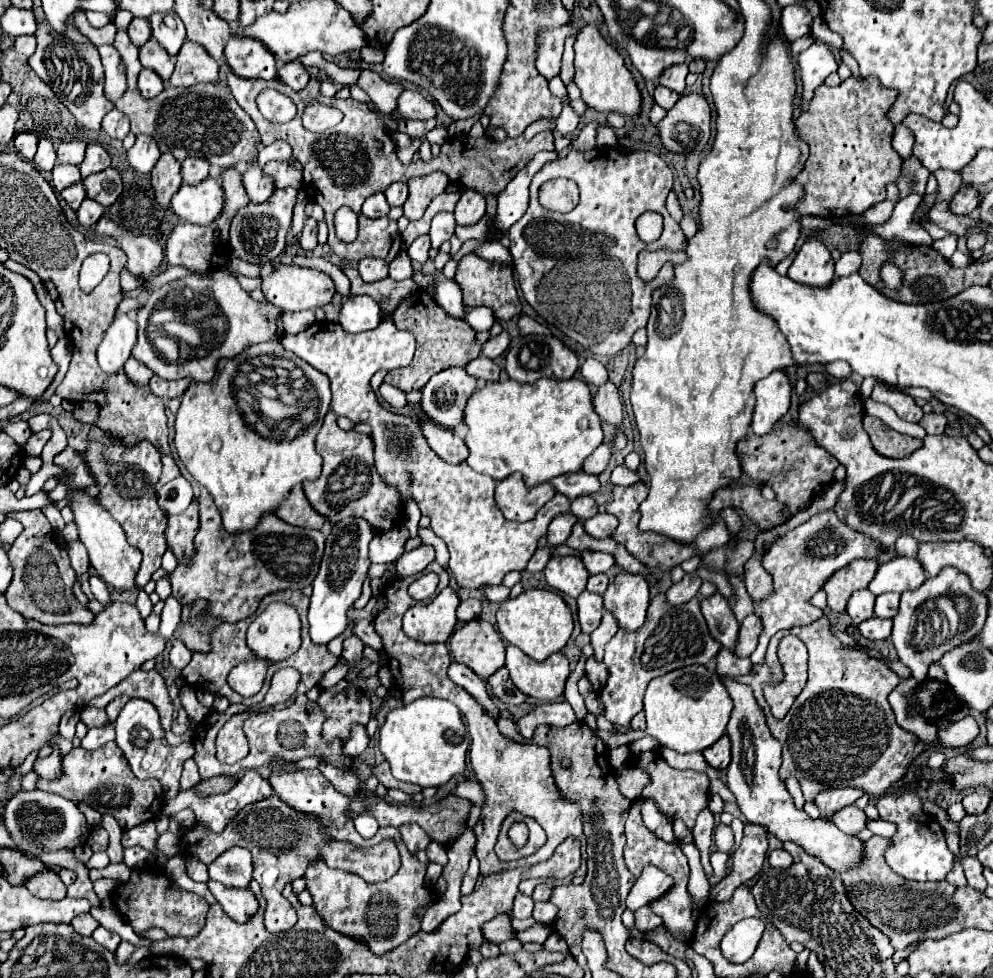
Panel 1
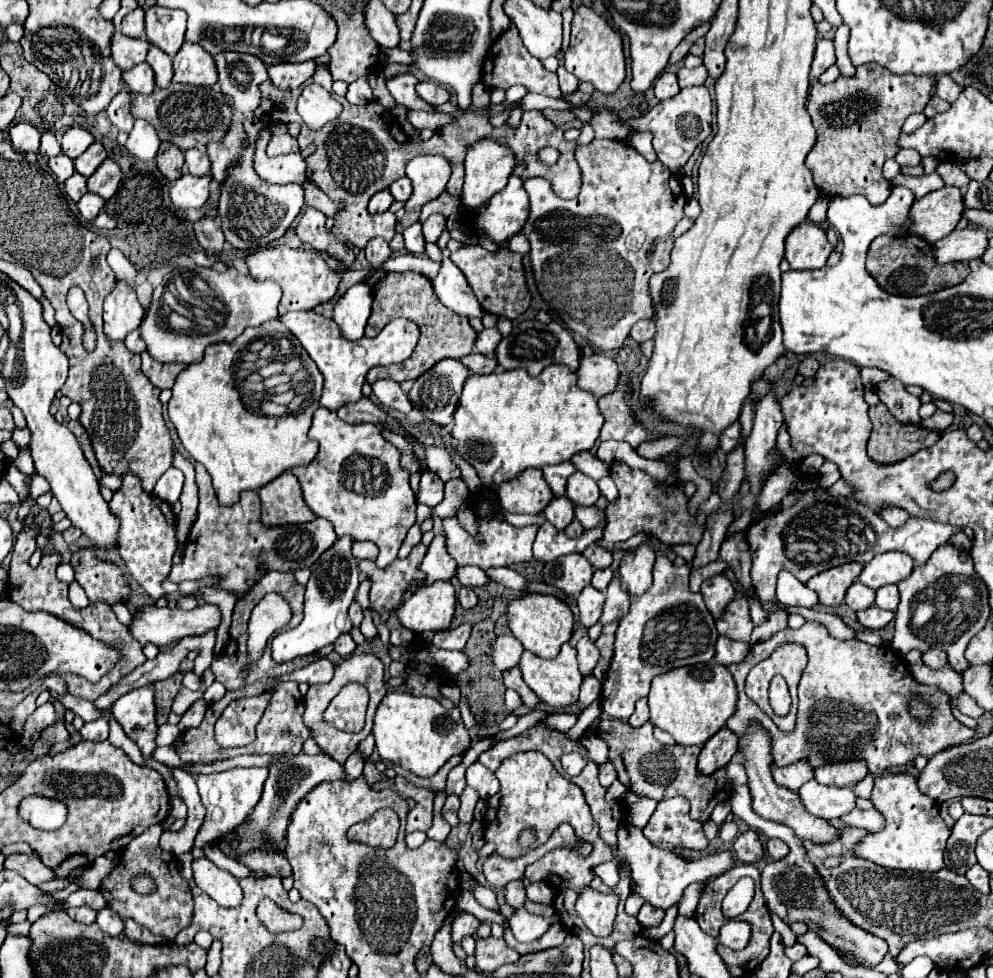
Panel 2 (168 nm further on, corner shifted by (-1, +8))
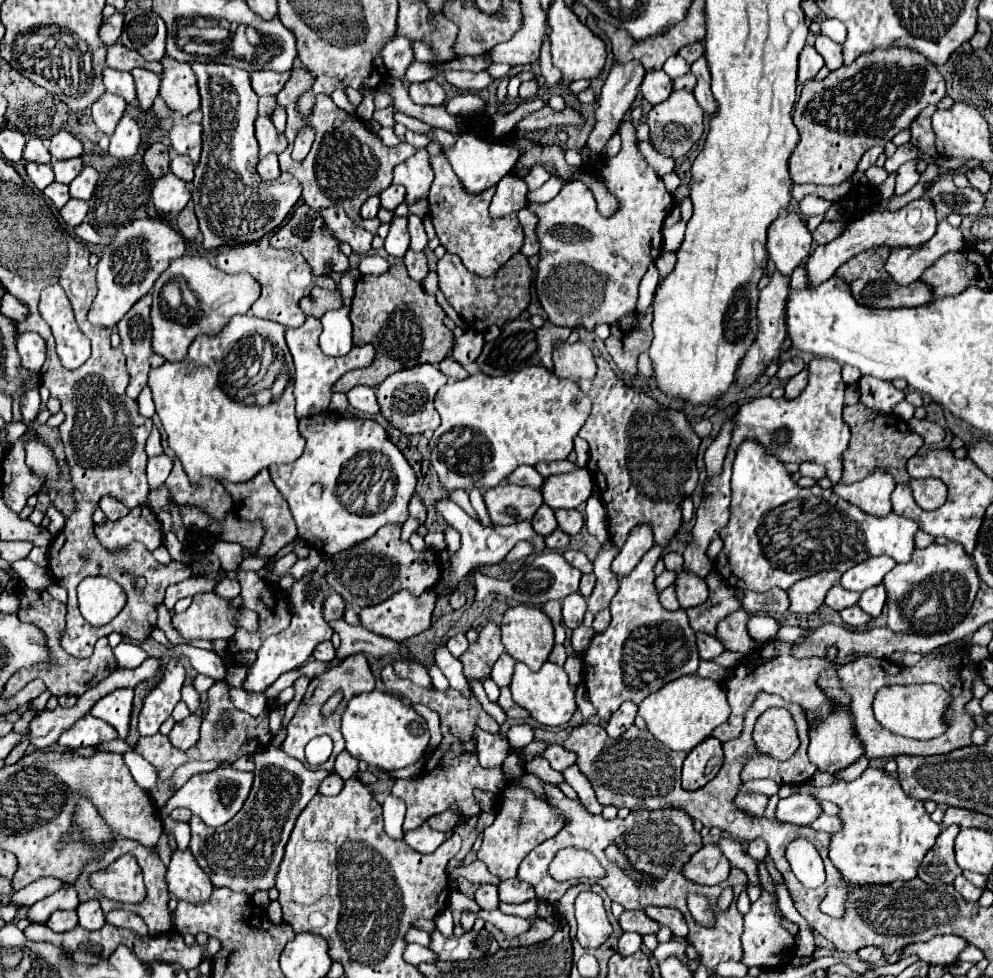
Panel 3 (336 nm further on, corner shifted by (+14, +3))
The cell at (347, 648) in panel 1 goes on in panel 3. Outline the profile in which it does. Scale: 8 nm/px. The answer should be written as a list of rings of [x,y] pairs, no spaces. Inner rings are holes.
[[[323,641],[321,645],[317,645],[317,649],[313,651],[313,657],[317,661],[333,661],[335,659],[335,647],[331,645],[331,641]]]

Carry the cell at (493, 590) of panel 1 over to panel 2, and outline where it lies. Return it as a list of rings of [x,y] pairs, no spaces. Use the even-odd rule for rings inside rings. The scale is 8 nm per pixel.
[[[476,566],[458,568],[456,576],[462,582],[462,586],[470,586],[470,588],[482,588],[482,586],[492,582],[492,578],[482,568],[476,568]]]

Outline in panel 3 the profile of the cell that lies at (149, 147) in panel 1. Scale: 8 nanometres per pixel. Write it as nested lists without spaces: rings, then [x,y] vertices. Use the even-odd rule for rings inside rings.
[[[125,113],[109,139],[111,139],[109,153],[117,159],[127,159],[127,157],[133,157],[139,149],[141,129],[139,129],[137,121]]]

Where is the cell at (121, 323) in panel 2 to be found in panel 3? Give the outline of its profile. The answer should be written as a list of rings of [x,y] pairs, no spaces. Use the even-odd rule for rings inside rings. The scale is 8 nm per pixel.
[[[135,219],[119,227],[109,245],[103,247],[97,263],[99,293],[89,311],[89,321],[99,327],[115,327],[117,321],[133,307],[133,303],[151,293],[153,283],[169,267],[171,259],[177,259],[185,253],[185,243],[187,241],[181,233],[159,219]]]

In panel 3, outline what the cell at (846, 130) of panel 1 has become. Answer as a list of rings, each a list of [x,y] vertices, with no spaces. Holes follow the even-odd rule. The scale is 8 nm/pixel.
[[[901,47],[873,49],[873,53],[863,53],[857,57],[853,65],[843,65],[831,71],[823,81],[807,81],[793,111],[793,123],[799,129],[799,143],[789,157],[791,179],[795,183],[839,185],[855,173],[855,167],[867,149],[873,145],[885,145],[899,131],[909,129],[909,125],[927,105],[937,105],[945,95],[945,79],[937,67],[931,61],[925,61],[921,53]]]

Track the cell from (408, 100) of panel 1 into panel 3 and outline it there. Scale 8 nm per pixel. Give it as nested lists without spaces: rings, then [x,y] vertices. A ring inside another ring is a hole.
[[[423,81],[409,85],[409,95],[417,105],[443,105],[445,91],[437,81]]]

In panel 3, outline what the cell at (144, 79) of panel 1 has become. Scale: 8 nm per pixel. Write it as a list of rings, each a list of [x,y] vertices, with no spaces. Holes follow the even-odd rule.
[[[105,67],[103,69],[103,83],[105,83],[107,91],[121,95],[127,103],[131,103],[135,99],[135,83],[133,83],[131,73]]]

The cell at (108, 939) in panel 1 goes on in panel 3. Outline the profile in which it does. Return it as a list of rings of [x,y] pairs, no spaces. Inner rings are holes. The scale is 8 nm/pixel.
[[[97,899],[79,903],[77,915],[79,915],[79,925],[87,931],[95,931],[95,929],[101,929],[105,925],[105,913],[101,911]]]

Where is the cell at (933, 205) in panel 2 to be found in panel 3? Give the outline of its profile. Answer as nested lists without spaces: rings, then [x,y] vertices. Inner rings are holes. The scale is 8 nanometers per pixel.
[[[927,199],[911,201],[895,213],[891,213],[891,211],[865,211],[859,217],[851,219],[847,223],[845,231],[837,239],[833,239],[827,245],[819,245],[815,249],[815,253],[809,255],[809,259],[805,263],[805,271],[807,271],[807,279],[809,279],[807,287],[815,287],[815,285],[821,285],[823,281],[831,279],[845,261],[849,261],[853,255],[857,255],[869,247],[879,247],[879,245],[917,247],[917,245],[923,245],[925,241],[929,241],[933,237],[935,227],[937,227],[935,207]]]

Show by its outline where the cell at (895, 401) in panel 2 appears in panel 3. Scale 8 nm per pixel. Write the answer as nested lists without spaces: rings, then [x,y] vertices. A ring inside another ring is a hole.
[[[863,375],[857,385],[861,391],[861,403],[877,413],[891,413],[893,405],[905,397],[905,393],[895,389],[891,381],[881,381],[877,377]]]

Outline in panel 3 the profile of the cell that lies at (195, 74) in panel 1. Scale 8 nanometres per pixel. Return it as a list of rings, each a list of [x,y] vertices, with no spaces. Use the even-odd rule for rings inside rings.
[[[169,57],[161,59],[163,63],[163,77],[161,77],[161,91],[165,105],[181,115],[189,115],[199,109],[199,91],[197,91],[197,77],[191,71],[189,63],[179,63]]]

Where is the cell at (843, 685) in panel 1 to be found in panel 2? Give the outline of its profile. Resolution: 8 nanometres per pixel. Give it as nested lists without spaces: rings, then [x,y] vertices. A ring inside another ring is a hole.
[[[806,622],[802,628],[792,630],[780,630],[774,634],[770,640],[756,644],[750,648],[748,656],[742,660],[742,664],[732,664],[728,666],[730,674],[736,680],[736,690],[738,690],[738,702],[736,702],[736,712],[732,714],[732,720],[728,720],[728,728],[736,734],[742,734],[742,728],[746,726],[748,720],[758,720],[772,736],[772,756],[776,766],[788,766],[796,764],[796,760],[808,760],[812,764],[812,770],[820,768],[820,764],[830,764],[830,762],[844,762],[844,760],[864,760],[868,764],[868,770],[872,776],[880,776],[886,768],[890,766],[902,766],[906,762],[912,762],[916,756],[926,756],[932,758],[936,752],[942,752],[950,746],[964,744],[972,740],[974,730],[966,728],[962,722],[958,722],[948,708],[948,694],[940,692],[934,686],[922,686],[918,684],[912,674],[906,668],[906,662],[890,650],[890,646],[872,646],[866,642],[840,642],[834,640],[826,626],[820,622]],[[782,642],[802,642],[808,650],[808,666],[806,672],[800,678],[798,686],[798,698],[800,698],[800,708],[798,708],[798,720],[792,732],[782,732],[760,708],[754,700],[748,700],[744,692],[744,682],[748,676],[748,670],[754,668],[758,662],[766,660]],[[912,698],[922,698],[928,702],[930,710],[934,710],[934,716],[928,720],[918,720],[916,716],[910,714],[910,704]]]

